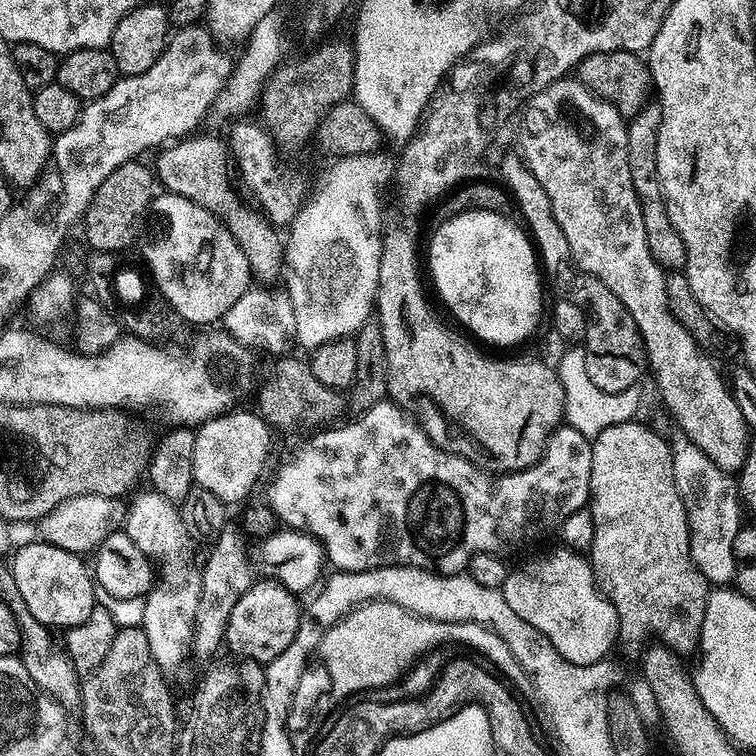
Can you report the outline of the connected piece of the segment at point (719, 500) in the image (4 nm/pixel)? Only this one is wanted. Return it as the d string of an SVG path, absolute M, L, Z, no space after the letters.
M684 442L672 454L672 469L678 494L688 515L688 530L692 533L690 548L692 561L701 574L708 579L709 585L728 586L736 579L738 561L734 552L734 538L742 527L740 512L742 501L735 475L723 472L720 464L711 460L698 450L698 446Z

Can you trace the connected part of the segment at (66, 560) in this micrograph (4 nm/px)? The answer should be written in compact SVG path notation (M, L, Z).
M45 540L37 541L22 547L19 545L10 560L16 585L28 609L40 622L52 628L80 625L98 602L96 584L89 567L87 570L79 553L62 550Z

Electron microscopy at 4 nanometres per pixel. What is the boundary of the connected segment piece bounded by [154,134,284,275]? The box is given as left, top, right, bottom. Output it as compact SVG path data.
M194 134L183 137L178 141L169 143L163 147L157 155L156 164L154 163L154 174L159 182L159 185L167 192L174 193L179 197L188 198L196 205L202 206L208 212L214 213L220 217L227 228L230 230L233 238L238 242L243 253L246 254L249 269L256 275L270 274L277 267L281 267L283 261L284 242L279 238L279 232L261 213L257 214L246 208L234 194L230 182L228 180L228 170L226 168L230 164L228 157L228 150L225 143L212 136L200 136L201 134Z

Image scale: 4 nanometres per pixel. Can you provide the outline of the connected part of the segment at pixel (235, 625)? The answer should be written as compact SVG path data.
M275 582L253 583L242 598L235 603L231 611L229 625L226 626L224 644L233 652L233 657L255 660L261 666L267 666L290 642L294 642L294 634L298 634L300 622L282 622L280 618L286 606L292 606L297 597L290 590Z

